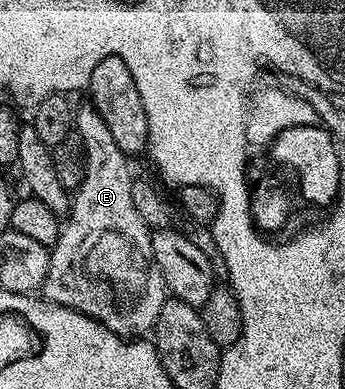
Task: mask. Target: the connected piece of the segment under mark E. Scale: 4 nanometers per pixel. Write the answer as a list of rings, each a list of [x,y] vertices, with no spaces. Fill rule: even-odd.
[[[85,102],[81,109],[76,109],[75,132],[76,135],[81,135],[79,143],[83,149],[83,175],[81,185],[75,189],[72,197],[61,237],[52,245],[49,253],[49,269],[43,285],[43,296],[52,304],[62,304],[82,312],[84,316],[90,316],[116,336],[141,338],[152,333],[159,318],[159,310],[165,305],[167,289],[151,250],[151,230],[145,225],[143,218],[139,218],[135,202],[131,202],[131,190],[135,183],[135,177],[129,173],[131,160],[123,150],[119,150],[119,146],[115,146],[115,138],[111,138],[107,122],[99,118],[92,103]]]

